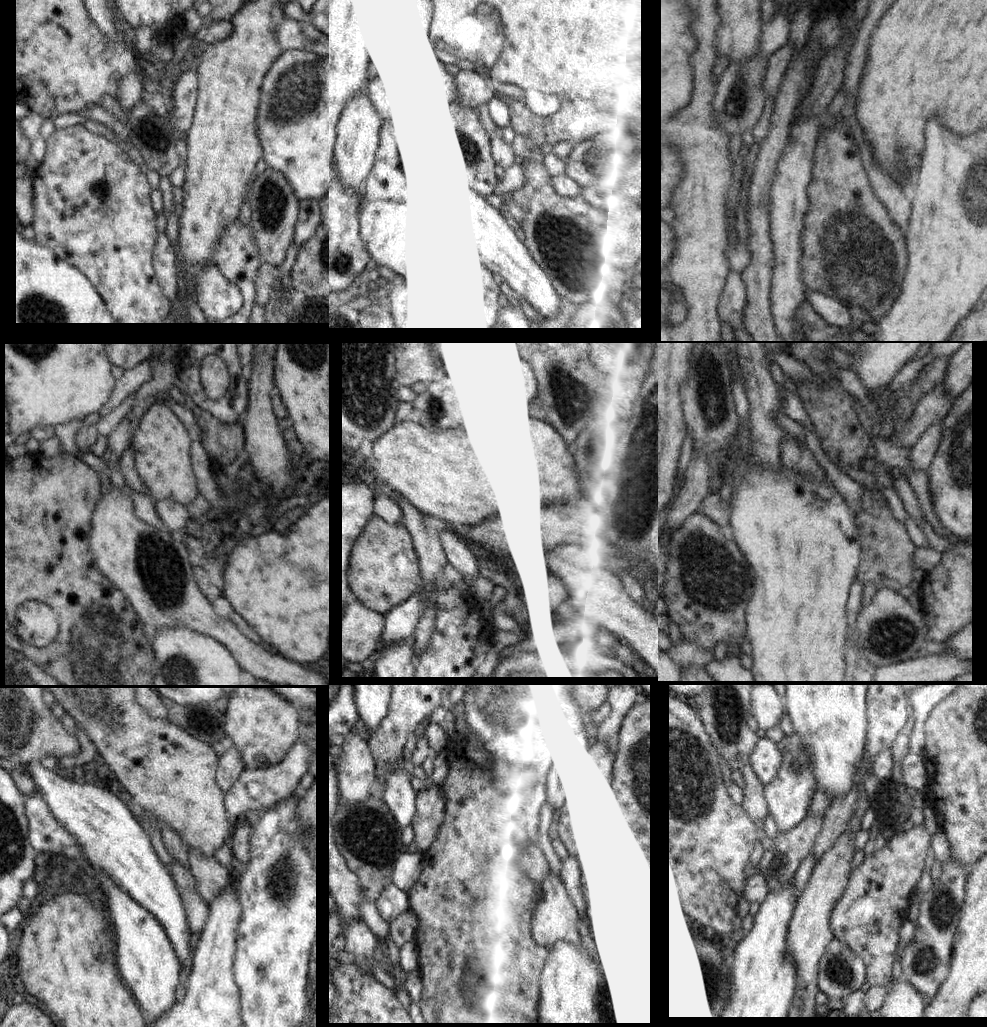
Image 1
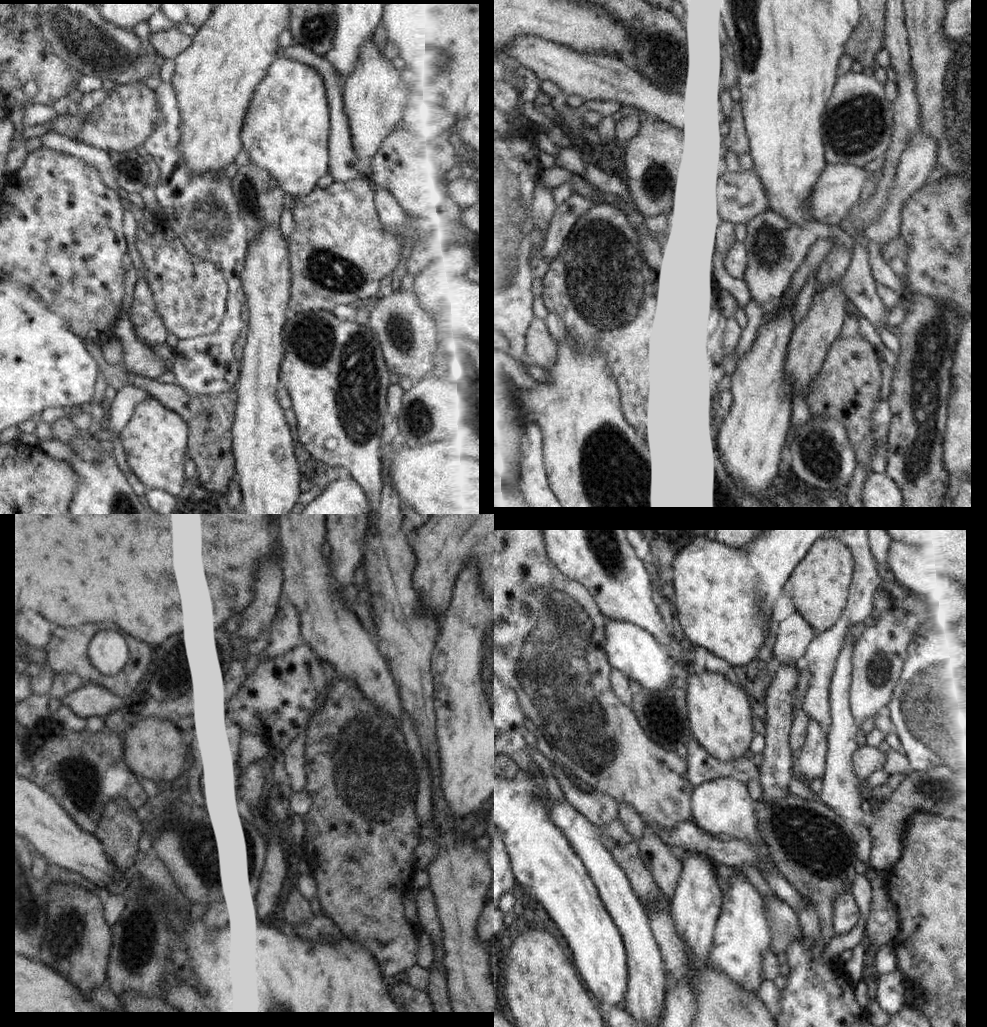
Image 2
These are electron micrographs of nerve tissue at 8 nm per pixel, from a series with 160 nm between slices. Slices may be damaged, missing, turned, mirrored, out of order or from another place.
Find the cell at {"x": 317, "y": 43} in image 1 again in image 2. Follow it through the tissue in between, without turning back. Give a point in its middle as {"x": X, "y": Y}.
{"x": 342, "y": 165}

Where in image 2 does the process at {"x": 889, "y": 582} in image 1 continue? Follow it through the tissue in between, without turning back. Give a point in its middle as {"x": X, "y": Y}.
{"x": 867, "y": 37}

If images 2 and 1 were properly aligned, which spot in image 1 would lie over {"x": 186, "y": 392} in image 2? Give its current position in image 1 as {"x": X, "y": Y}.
{"x": 190, "y": 398}

